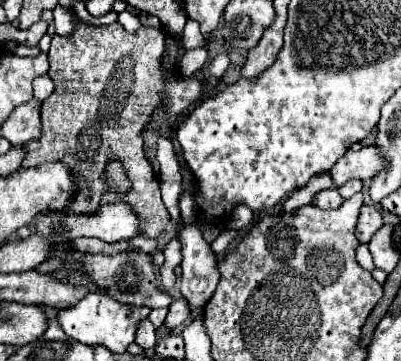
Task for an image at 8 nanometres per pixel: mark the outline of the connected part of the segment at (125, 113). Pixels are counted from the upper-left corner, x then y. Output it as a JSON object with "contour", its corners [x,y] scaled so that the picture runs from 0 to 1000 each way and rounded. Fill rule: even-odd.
{"contour":[[[197,61],[192,66],[192,83],[187,83],[187,94],[182,100],[172,100],[172,105],[157,105],[157,100],[132,100],[132,111],[127,111],[127,133],[122,133],[122,177],[127,177],[127,188],[122,188],[122,211],[127,211],[127,222],[137,227],[137,255],[102,288],[102,343],[107,343],[107,377],[102,377],[102,388],[82,388],[82,393],[67,393],[67,432],[62,432],[62,449],[57,449],[57,460],[92,460],[92,454],[112,454],[112,449],[162,449],[177,471],[182,471],[182,488],[192,493],[192,548],[182,554],[182,571],[172,571],[172,582],[162,582],[157,593],[197,593],[202,582],[242,582],[242,565],[272,565],[272,560],[287,560],[287,554],[312,554],[312,560],[327,560],[332,565],[332,576],[347,587],[347,598],[352,598],[352,609],[357,609],[357,626],[362,626],[362,637],[357,637],[357,654],[382,654],[382,659],[392,659],[401,643],[406,643],[406,632],[416,626],[416,615],[421,615],[421,587],[416,587],[416,576],[411,576],[411,565],[406,565],[406,554],[401,554],[401,532],[397,532],[397,504],[392,504],[392,493],[387,493],[387,476],[382,476],[382,465],[372,460],[372,449],[362,443],[362,427],[357,427],[357,382],[352,382],[352,371],[357,371],[357,360],[367,355],[367,343],[377,338],[377,321],[382,321],[382,310],[397,299],[397,288],[401,288],[401,299],[416,310],[416,330],[424,352],[436,352],[436,343],[444,341],[444,327],[454,316],[461,316],[466,305],[476,305],[501,271],[506,271],[506,255],[511,255],[511,233],[501,227],[501,222],[491,222],[491,216],[466,216],[466,222],[451,222],[449,211],[429,211],[416,205],[416,199],[406,191],[406,152],[411,150],[411,94],[406,94],[406,83],[401,78],[372,78],[372,72],[352,72],[342,89],[312,89],[312,78],[302,72],[302,66],[272,66],[272,72],[212,72],[207,61]],[[282,438],[297,438],[302,443],[302,454],[312,460],[312,471],[317,471],[317,488],[322,488],[322,499],[327,499],[327,515],[332,515],[332,526],[317,537],[317,543],[287,543],[282,532],[272,532],[272,526],[257,526],[257,504],[262,504],[262,465],[257,460],[267,460],[267,449],[277,449]]]}

